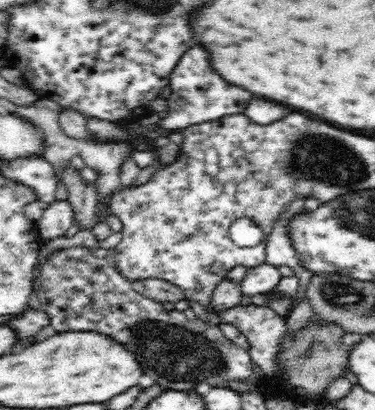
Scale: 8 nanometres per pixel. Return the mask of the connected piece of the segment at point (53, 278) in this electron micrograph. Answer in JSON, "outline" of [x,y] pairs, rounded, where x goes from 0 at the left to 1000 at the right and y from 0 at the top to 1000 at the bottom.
{"outline":[[[211,605],[168,607],[147,617],[112,646],[112,693],[101,710],[104,749],[139,773],[141,805],[259,807],[291,815],[296,824],[344,846],[373,885],[379,910],[397,915],[408,929],[429,937],[437,949],[517,949],[531,934],[557,934],[573,946],[595,946],[605,927],[653,929],[675,917],[669,871],[656,851],[632,846],[597,820],[579,790],[552,788],[531,776],[504,778],[488,761],[445,756],[421,734],[381,724],[365,715],[344,683],[301,656],[283,629],[264,632],[232,610]]]}

